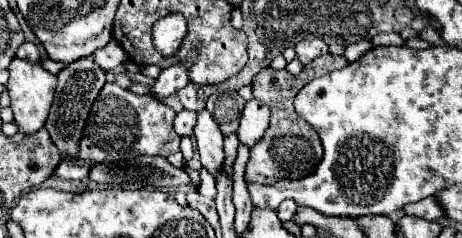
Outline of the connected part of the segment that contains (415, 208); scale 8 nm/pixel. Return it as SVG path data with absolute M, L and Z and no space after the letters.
M427 197L419 203L411 203L407 207L403 207L405 215L413 215L413 217L421 217L425 221L437 221L443 215L443 209L437 205L435 197Z

